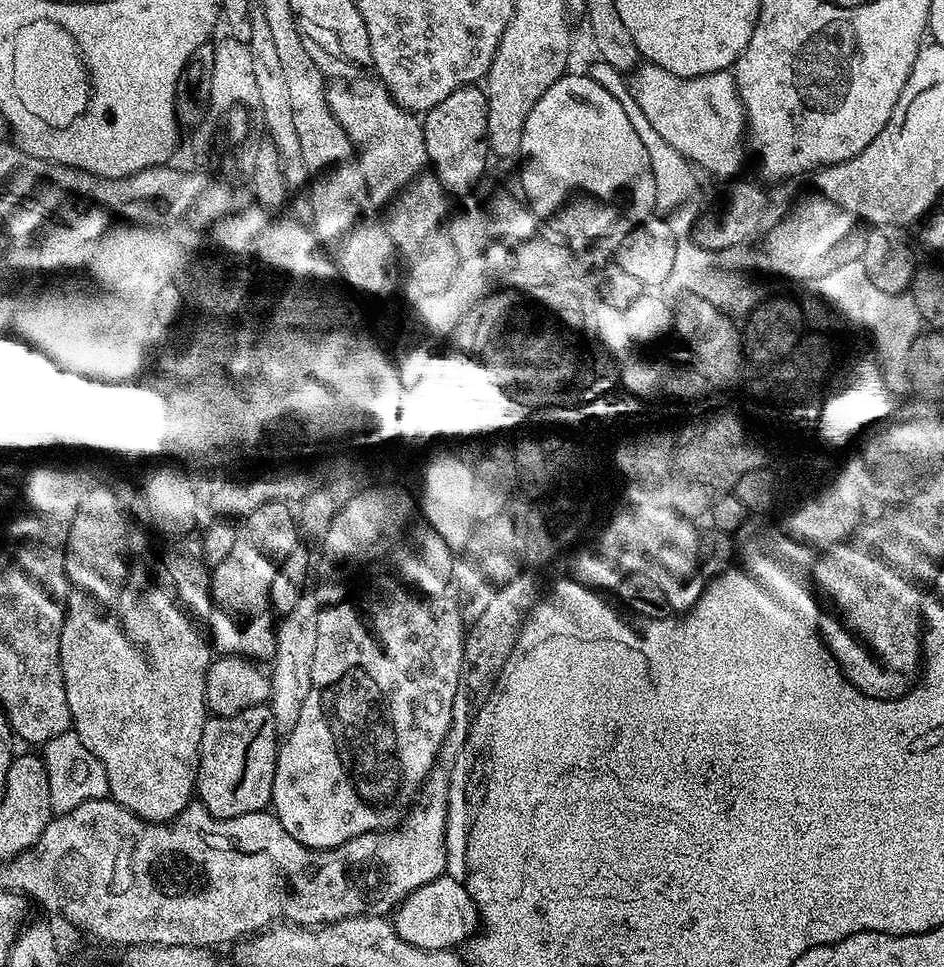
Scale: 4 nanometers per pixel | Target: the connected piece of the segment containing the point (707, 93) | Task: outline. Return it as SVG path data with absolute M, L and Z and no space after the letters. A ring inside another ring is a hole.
M641 62L632 69L627 77L629 92L634 96L634 102L638 102L638 106L642 109L642 114L646 114L646 118L654 125L654 131L664 139L670 142L670 146L674 146L674 150L678 150L678 154L682 154L697 169L705 168L712 176L724 176L723 178L732 178L737 175L736 172L744 164L744 152L746 153L746 121L744 119L744 107L740 101L738 94L738 86L736 85L736 77L731 71L715 72L714 74L702 74L701 76L679 76L678 74L670 74L670 70L662 70L662 66L657 64L649 64Z

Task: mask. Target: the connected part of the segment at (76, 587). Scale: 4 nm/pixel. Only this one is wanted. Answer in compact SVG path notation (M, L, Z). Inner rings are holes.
M92 488L84 492L82 502L78 502L78 510L74 514L74 522L68 531L68 541L64 547L64 565L66 566L66 574L68 575L68 605L64 611L64 625L62 626L62 638L60 639L60 665L62 666L62 678L66 686L66 702L70 706L70 718L72 719L71 731L75 732L76 737L82 742L82 746L86 746L86 750L90 750L94 754L94 758L98 758L98 762L102 762L102 766L106 770L106 778L108 779L108 796L115 800L116 803L128 808L136 816L145 822L167 822L173 820L177 814L188 807L194 796L196 786L196 771L198 770L198 762L200 761L200 743L202 742L202 730L204 723L209 720L210 713L208 705L204 702L206 694L206 674L208 667L214 659L214 649L210 643L209 637L206 635L205 624L208 615L212 613L212 593L210 591L210 569L200 557L199 551L188 548L171 548L171 543L160 542L164 544L155 544L151 540L153 537L137 521L128 515L127 511L122 507L117 493L111 488Z

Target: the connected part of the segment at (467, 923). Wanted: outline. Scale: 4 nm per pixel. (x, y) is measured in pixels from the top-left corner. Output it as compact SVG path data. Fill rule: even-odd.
M445 874L411 892L395 909L394 925L398 938L410 942L410 946L418 946L422 950L452 950L463 945L477 931L478 913L464 885Z

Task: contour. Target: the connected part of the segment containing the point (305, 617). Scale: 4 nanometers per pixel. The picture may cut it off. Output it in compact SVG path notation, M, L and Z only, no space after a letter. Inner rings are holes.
M306 592L294 609L279 619L275 627L275 654L270 661L271 694L268 707L274 714L277 733L282 736L288 735L297 724L302 703L310 694L310 686L313 685L311 671L314 668L315 639L318 638L320 609L321 605L315 593Z

